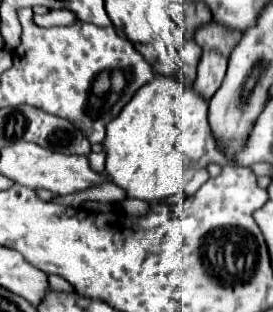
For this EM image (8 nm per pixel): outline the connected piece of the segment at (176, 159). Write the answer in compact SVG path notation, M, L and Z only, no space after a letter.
M155 75L123 107L115 121L107 125L103 141L107 163L105 171L111 181L127 191L127 197L159 201L181 193L195 169L209 163L234 165L217 149L217 139L209 127L209 103L195 91L193 83L183 87L177 75Z

